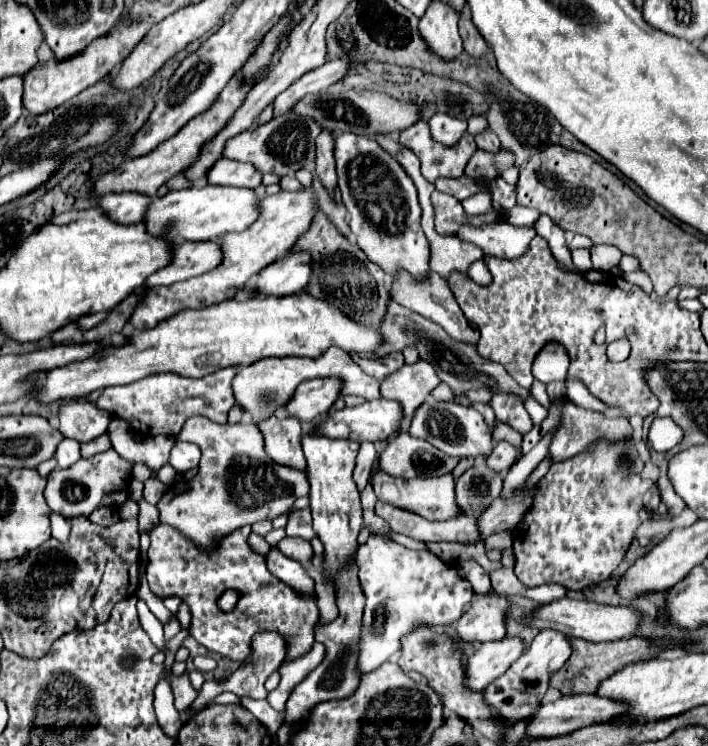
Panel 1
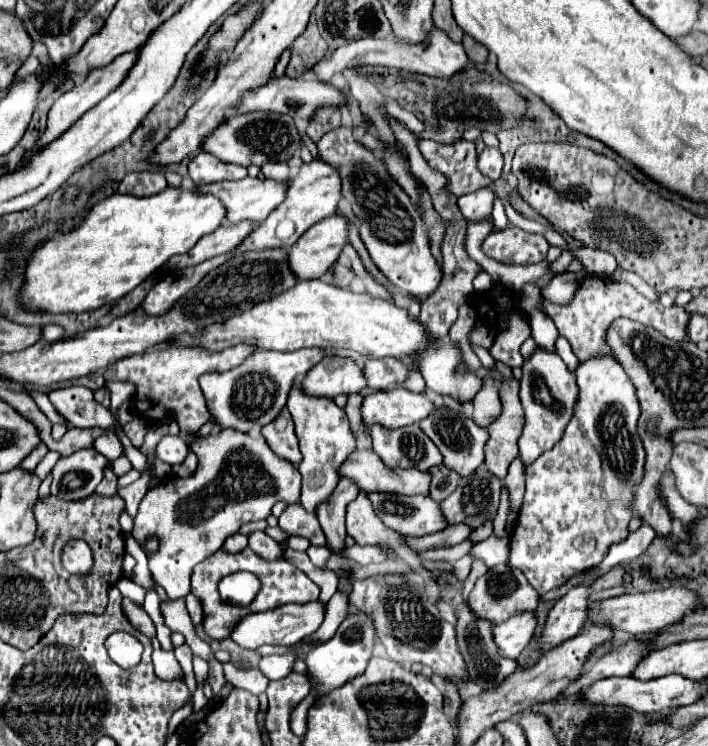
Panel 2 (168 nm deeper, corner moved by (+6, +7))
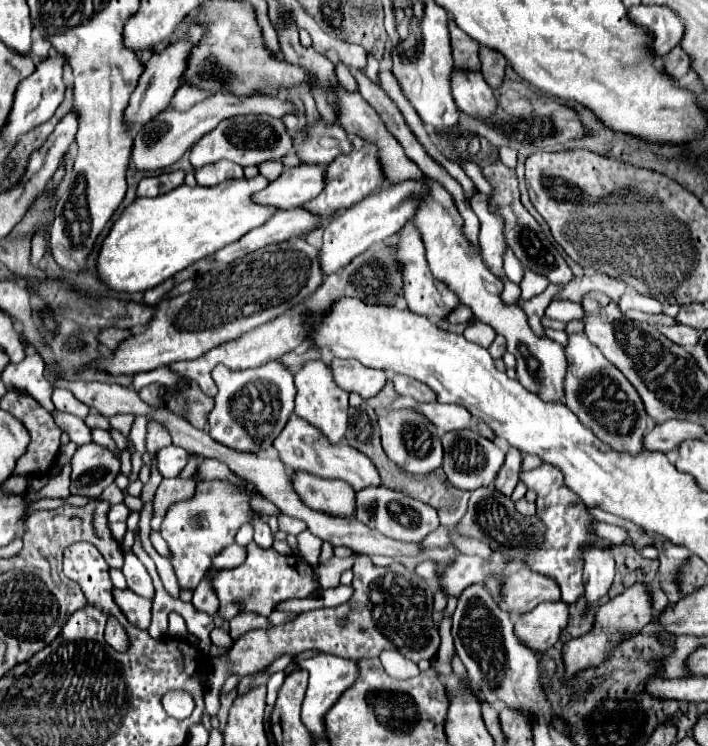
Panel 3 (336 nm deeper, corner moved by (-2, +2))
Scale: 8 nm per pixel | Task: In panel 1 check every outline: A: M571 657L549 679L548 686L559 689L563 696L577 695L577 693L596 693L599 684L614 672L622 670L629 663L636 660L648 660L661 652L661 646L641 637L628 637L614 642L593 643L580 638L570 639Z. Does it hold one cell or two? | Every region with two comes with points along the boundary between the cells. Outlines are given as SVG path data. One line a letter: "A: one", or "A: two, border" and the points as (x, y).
A: one

